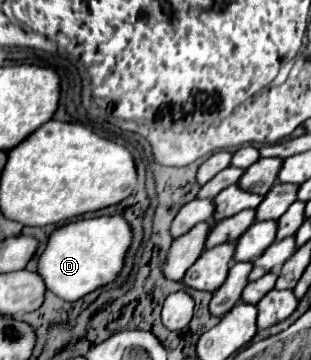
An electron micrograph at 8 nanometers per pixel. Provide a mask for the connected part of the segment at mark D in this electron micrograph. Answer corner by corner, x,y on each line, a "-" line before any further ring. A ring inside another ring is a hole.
100,216
70,222
50,236
44,254
38,260
38,274
62,300
80,300
86,294
118,280
126,252
132,244
132,226
122,216

